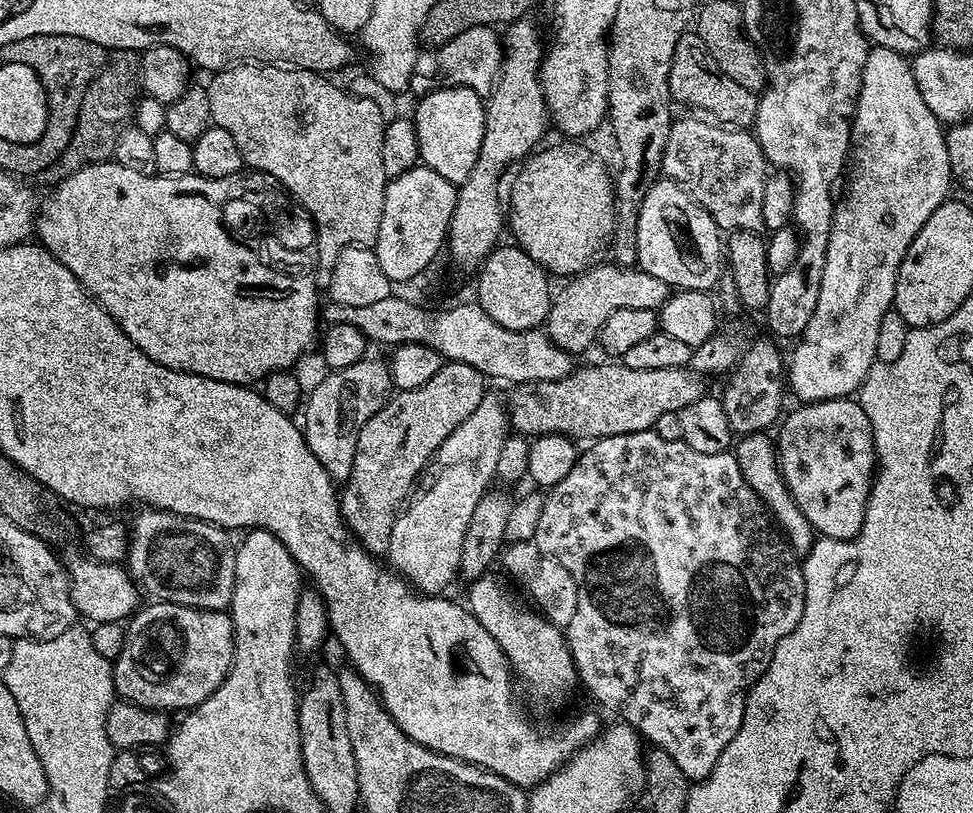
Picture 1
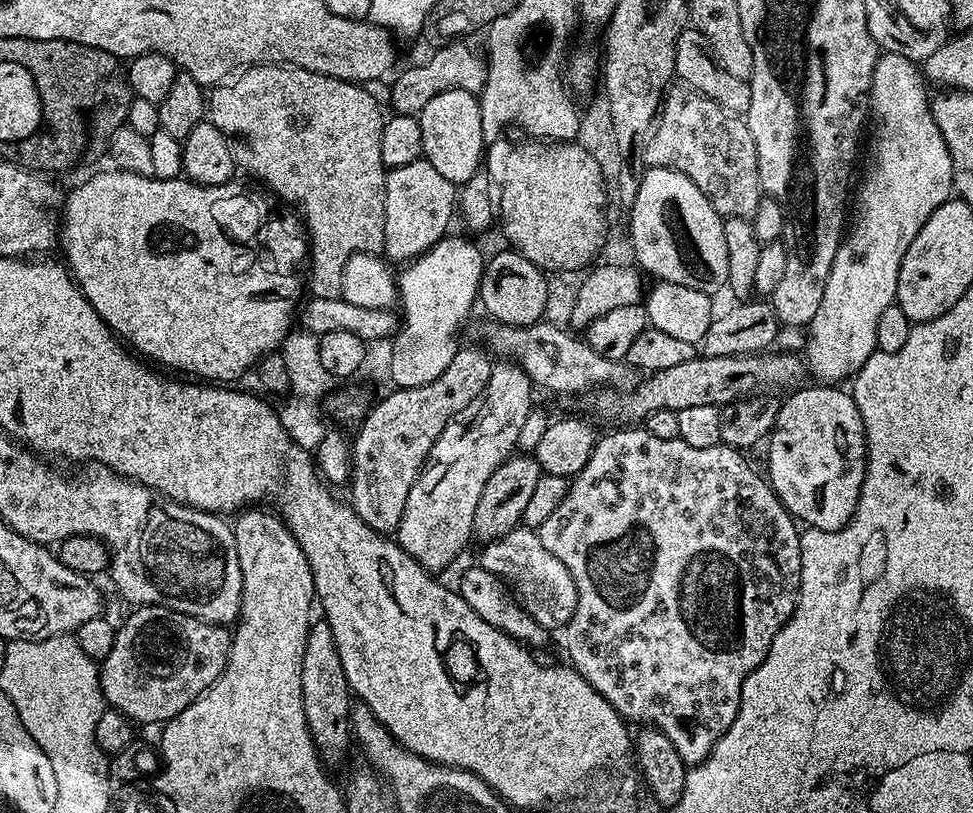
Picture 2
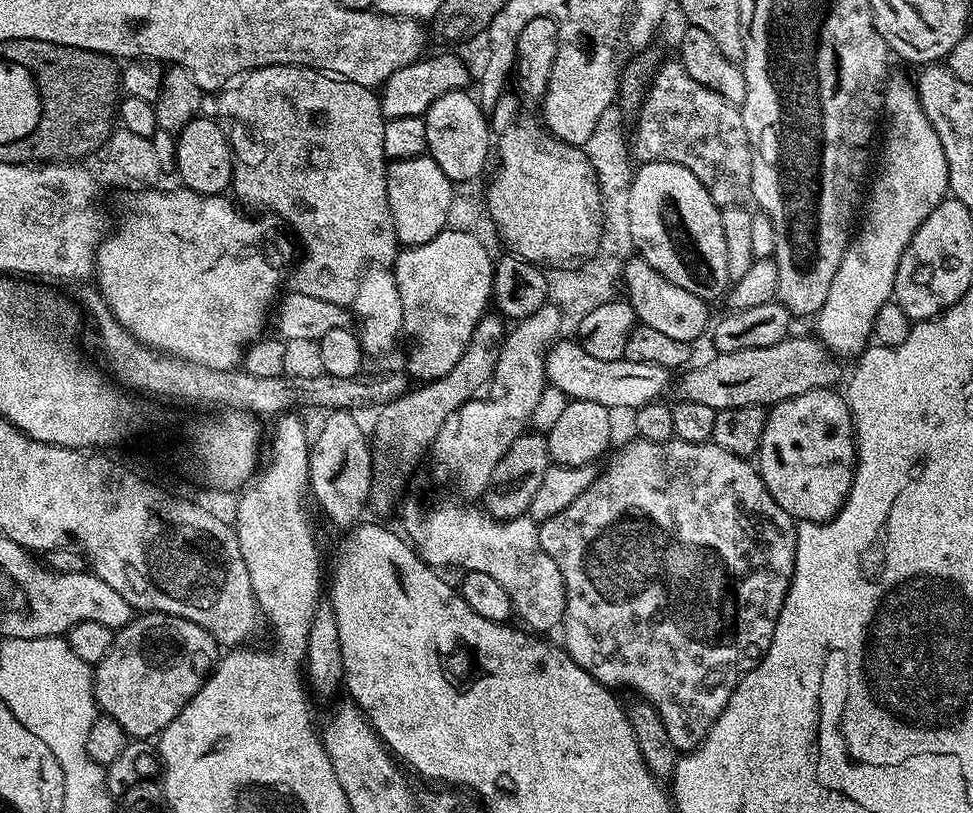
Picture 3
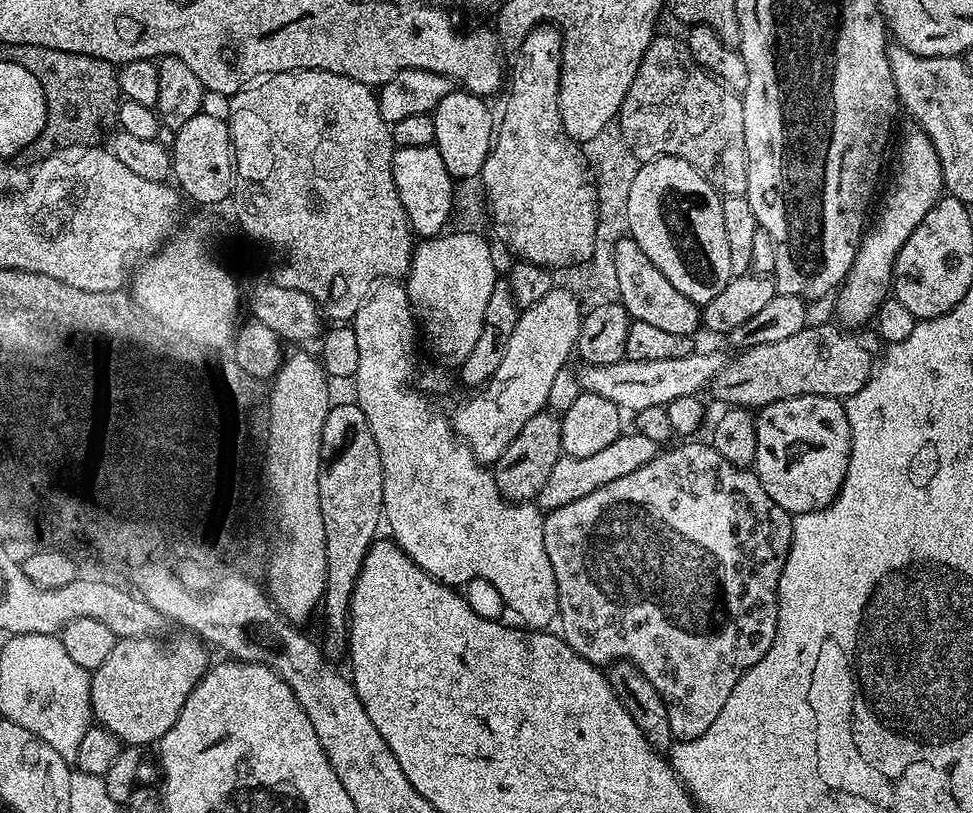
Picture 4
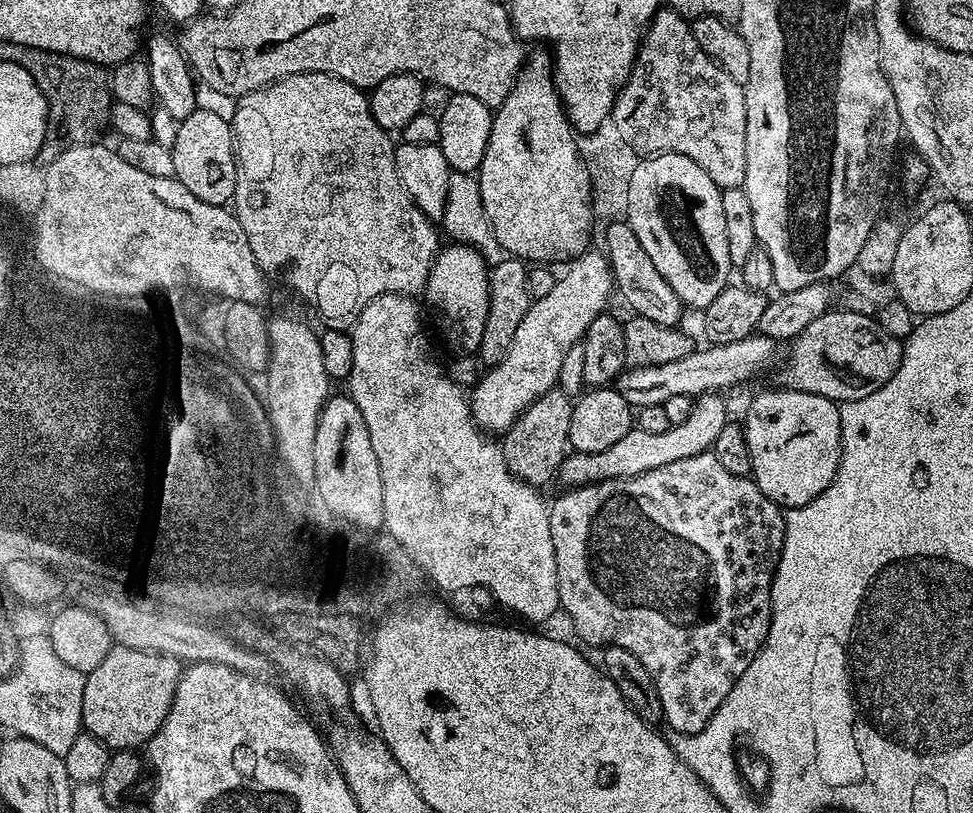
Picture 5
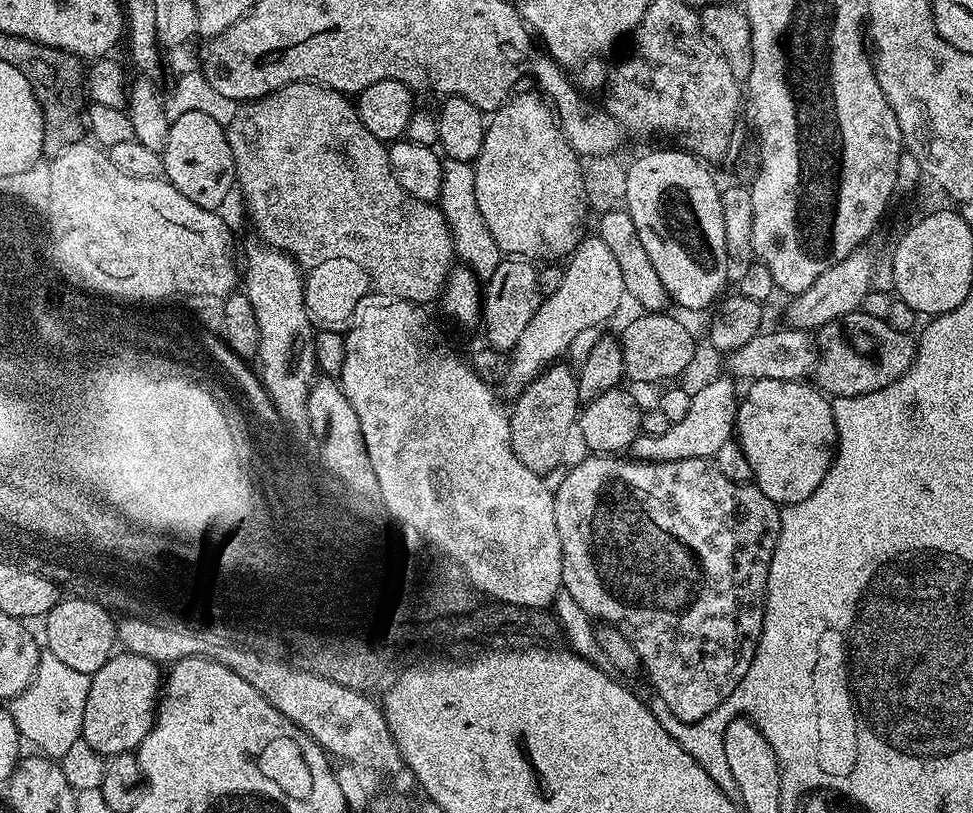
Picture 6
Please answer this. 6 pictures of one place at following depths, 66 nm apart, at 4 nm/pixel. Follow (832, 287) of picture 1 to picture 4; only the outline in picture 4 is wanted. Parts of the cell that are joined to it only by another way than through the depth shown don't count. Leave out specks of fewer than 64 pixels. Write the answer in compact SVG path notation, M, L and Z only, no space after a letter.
M913 130L904 136L900 144L900 161L896 164L896 177L876 212L876 221L860 238L854 262L848 271L848 277L838 289L836 312L839 323L844 326L864 326L873 319L874 313L889 295L892 283L892 268L898 254L910 238L910 234L926 218L928 211L940 200L945 191L944 175L934 142L925 132Z

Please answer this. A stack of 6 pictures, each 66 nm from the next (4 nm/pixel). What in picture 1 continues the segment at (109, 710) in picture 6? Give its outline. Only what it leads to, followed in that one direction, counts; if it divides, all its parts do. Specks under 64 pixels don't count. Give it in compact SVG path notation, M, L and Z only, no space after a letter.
M148 602L127 621L122 654L112 664L112 681L116 696L143 708L155 708L173 714L179 708L191 710L201 704L228 676L236 653L236 635L232 617L227 611L211 612L181 604Z

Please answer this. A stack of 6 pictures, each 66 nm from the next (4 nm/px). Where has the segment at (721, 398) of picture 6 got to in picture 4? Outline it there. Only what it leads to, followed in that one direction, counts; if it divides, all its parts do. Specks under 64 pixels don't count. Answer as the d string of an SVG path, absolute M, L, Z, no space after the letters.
M632 430L629 431L629 436L628 433L621 434L614 442L610 442L610 446L586 458L561 454L551 467L542 490L539 490L535 496L534 503L544 514L558 510L562 506L570 506L570 502L578 502L578 498L586 498L586 494L594 494L594 490L606 486L606 482L614 482L614 478L624 478L626 474L638 470L638 466L646 466L646 462L653 460L657 451L658 445L650 442L650 438L642 438L642 434Z

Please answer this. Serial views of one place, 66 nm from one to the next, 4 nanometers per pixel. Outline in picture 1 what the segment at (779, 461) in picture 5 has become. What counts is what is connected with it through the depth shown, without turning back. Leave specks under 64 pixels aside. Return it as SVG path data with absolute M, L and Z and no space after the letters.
M856 398L814 400L796 407L800 408L794 409L789 416L787 413L779 425L780 473L784 476L794 502L798 502L798 510L806 514L813 533L835 540L853 540L860 534L864 525L868 495L872 492L872 481L878 467L870 418Z

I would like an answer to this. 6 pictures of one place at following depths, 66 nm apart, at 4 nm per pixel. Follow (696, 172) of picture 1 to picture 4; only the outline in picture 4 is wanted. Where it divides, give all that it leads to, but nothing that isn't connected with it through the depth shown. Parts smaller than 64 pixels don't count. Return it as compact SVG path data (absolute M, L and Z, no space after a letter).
M653 36L638 74L620 107L618 121L621 138L639 162L656 159L657 156L682 158L690 162L721 197L742 196L747 193L748 151L746 150L746 126L744 125L744 102L741 93L727 88L721 80L707 72L690 54L687 43L676 36Z

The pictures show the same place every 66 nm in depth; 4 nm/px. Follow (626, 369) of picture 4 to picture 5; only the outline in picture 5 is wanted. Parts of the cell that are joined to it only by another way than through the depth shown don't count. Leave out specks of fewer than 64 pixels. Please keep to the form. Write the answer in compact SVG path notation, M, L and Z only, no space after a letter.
M753 334L738 342L705 347L705 352L694 350L686 354L686 358L678 358L678 362L666 362L645 368L629 367L616 377L614 386L629 404L640 408L651 404L664 405L666 398L674 398L674 394L686 394L693 398L716 394L724 390L720 388L732 388L735 384L742 384L751 376L766 371L776 360L776 348L778 348L777 341Z

